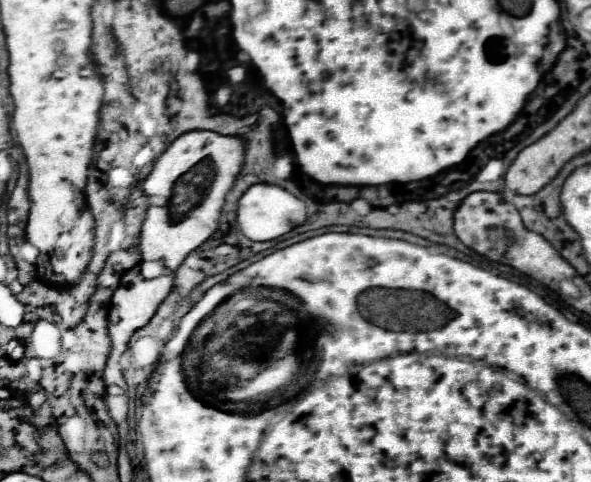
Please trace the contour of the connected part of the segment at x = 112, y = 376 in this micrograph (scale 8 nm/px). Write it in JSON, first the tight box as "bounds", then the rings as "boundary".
{"bounds":[105,265,173,387],"boundary":[[[139,265],[127,269],[121,277],[121,283],[119,287],[115,289],[113,297],[111,297],[111,303],[109,303],[109,313],[107,313],[107,321],[109,321],[109,337],[113,341],[113,349],[111,349],[111,355],[109,355],[109,361],[107,361],[107,367],[105,367],[105,383],[117,383],[121,387],[125,387],[125,379],[123,379],[123,371],[119,367],[119,357],[123,355],[123,351],[127,349],[127,343],[131,339],[131,335],[145,327],[151,317],[155,315],[157,307],[161,305],[161,301],[169,295],[169,291],[173,289],[173,277],[167,275],[167,277],[159,277],[159,279],[153,279],[153,281],[145,281],[139,273]]]}

